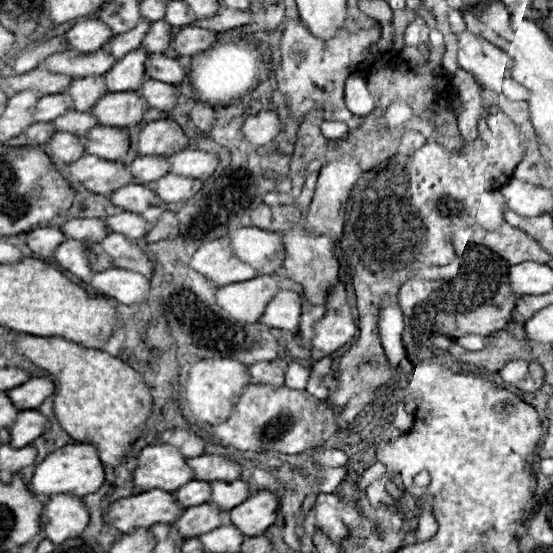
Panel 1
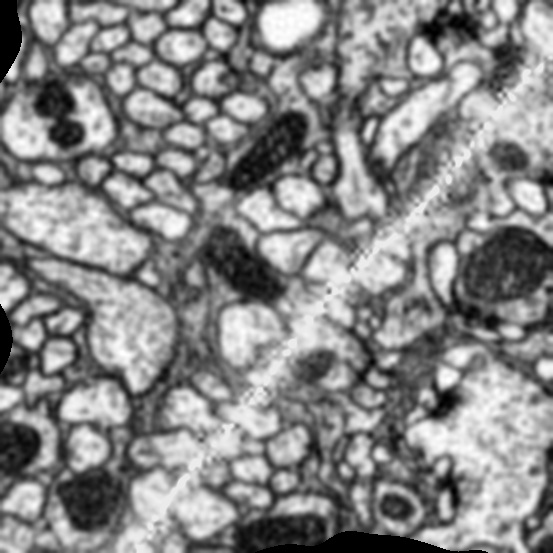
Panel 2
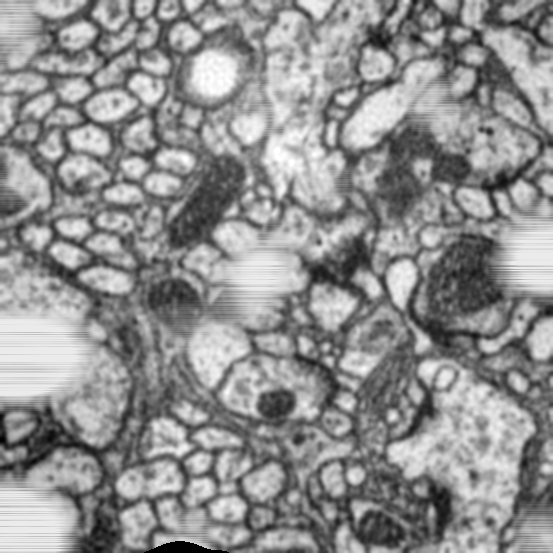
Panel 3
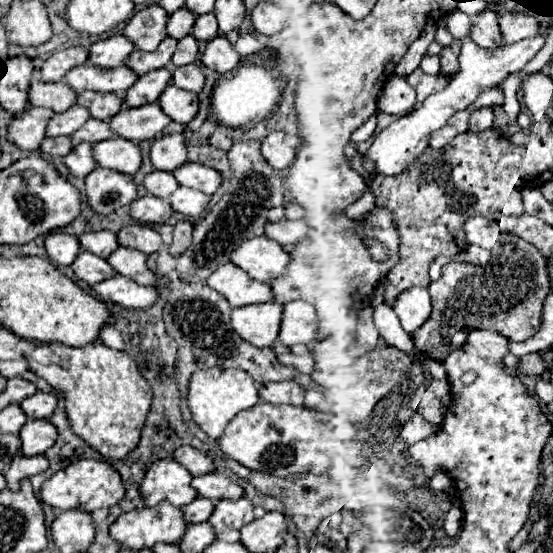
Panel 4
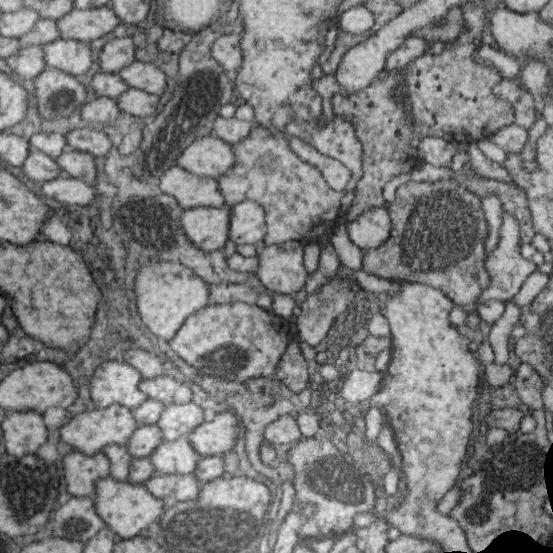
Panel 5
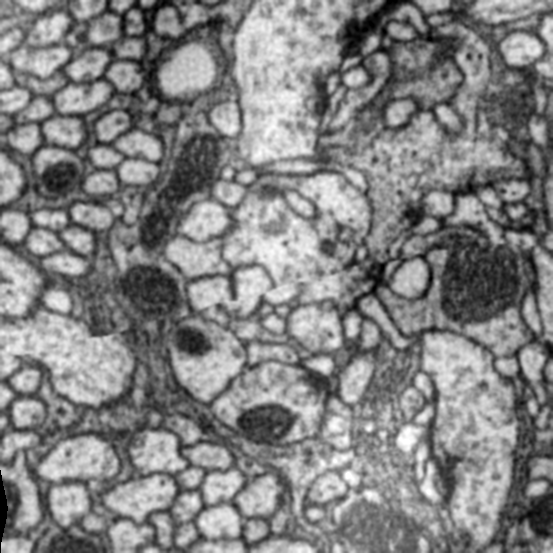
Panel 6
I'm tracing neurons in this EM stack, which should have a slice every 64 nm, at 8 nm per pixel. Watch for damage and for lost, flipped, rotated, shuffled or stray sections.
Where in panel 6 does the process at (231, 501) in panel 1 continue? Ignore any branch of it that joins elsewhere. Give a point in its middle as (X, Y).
(220, 487)

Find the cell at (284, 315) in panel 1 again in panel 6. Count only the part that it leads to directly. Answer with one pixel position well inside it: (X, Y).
(252, 288)

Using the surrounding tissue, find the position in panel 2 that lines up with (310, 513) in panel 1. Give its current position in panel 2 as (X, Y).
(345, 451)

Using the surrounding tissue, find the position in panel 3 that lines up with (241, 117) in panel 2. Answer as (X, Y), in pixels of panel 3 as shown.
(182, 169)

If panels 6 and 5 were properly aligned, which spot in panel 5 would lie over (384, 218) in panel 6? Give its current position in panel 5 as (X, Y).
(377, 159)

